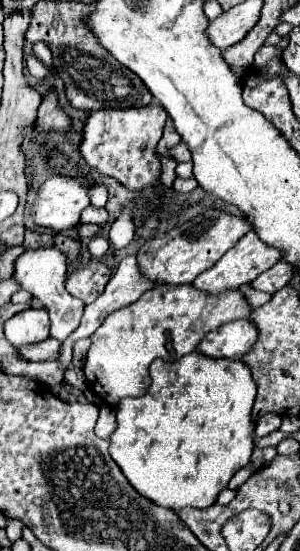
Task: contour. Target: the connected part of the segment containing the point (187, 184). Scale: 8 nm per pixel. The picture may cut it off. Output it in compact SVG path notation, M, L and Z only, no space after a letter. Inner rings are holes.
M194 176L189 179L181 179L177 177L173 183L173 189L176 193L180 194L191 193L197 186L198 183Z

